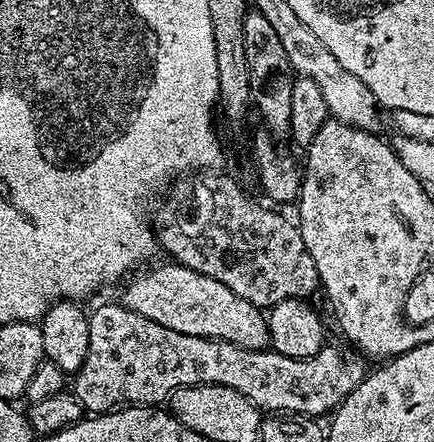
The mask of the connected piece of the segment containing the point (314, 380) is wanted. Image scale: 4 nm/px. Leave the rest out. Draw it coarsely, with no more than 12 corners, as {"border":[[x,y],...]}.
{"border":[[120,302],[88,313],[71,390],[89,414],[239,390],[265,414],[332,413],[366,357],[291,358],[179,334]]}

